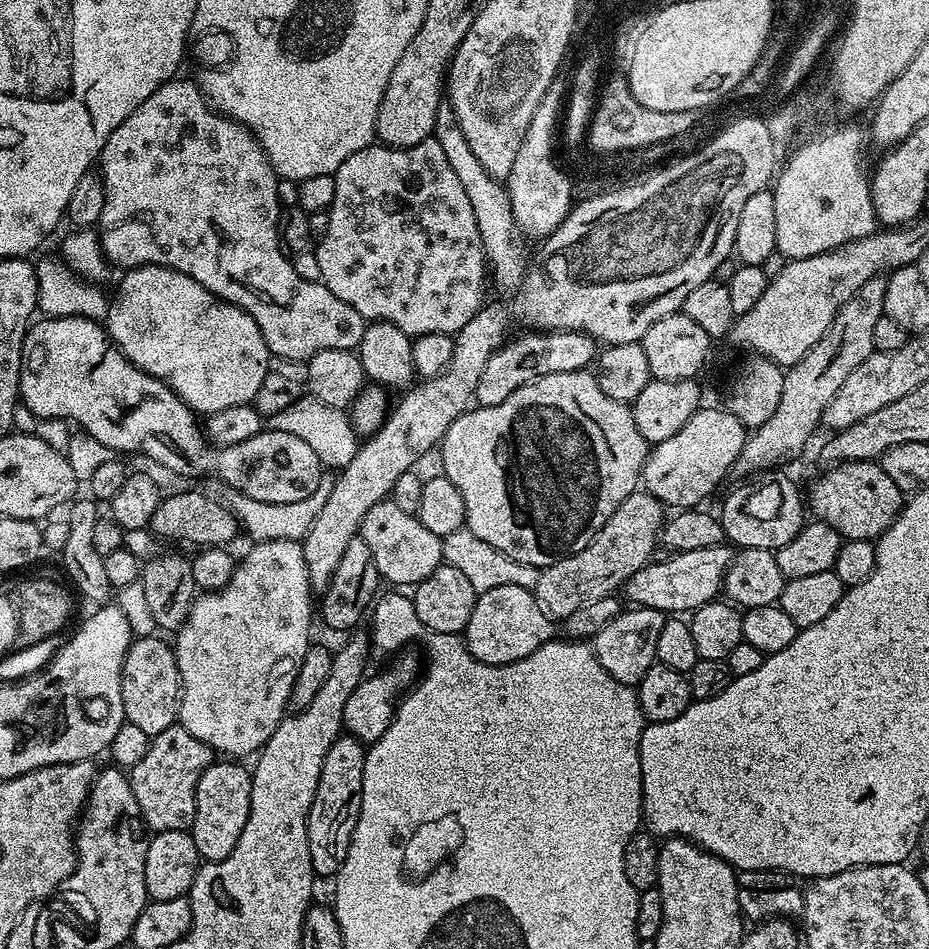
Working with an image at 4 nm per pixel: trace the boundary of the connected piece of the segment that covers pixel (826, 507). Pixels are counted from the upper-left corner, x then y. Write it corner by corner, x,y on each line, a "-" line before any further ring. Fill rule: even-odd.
842,460
825,469
806,492
811,515
829,524
844,540
879,540
904,507
905,493
894,486
886,470
875,460

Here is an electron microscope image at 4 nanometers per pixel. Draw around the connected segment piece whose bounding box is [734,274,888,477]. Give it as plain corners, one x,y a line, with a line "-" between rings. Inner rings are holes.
884,274
870,278
870,282
866,282
866,286
862,286
862,290
858,290
858,294
854,294
854,298
850,298
842,310
838,310
834,322
830,322
826,334
818,338
816,345
785,371
778,406
774,414
756,427
742,446
742,454
738,454
736,459
735,475
751,477
776,470
784,466
787,460
803,454
804,447
811,442
812,435
818,429
826,406
830,406
830,398
838,394
848,375
876,351
874,326
878,318
884,316
887,281
888,277

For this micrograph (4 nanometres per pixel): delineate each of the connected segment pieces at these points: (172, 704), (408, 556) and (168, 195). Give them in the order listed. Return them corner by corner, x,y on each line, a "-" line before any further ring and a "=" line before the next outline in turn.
156,636
133,639
122,662
122,704
124,719
144,730
148,737
177,723
180,710
180,675
173,645
=
389,498
370,506
366,518
360,523
359,536
370,546
370,554
374,558
374,566
378,570
381,581
390,583
392,586
415,586
430,578
434,570
443,561
441,537
434,535
416,515
406,514
399,506
=
173,78
162,86
158,86
158,90
154,90
154,94
150,94
150,98
146,98
146,102
142,102
142,106
138,106
138,110
134,110
134,114
130,114
130,118
126,118
126,122
122,122
113,130
110,138
106,138
106,146
100,151
98,171
104,180
104,201
102,202
98,235
100,249
104,252
105,260
109,265
116,267
117,264
120,270
157,264
173,268
194,278
194,282
206,286
206,290
210,290
210,294
214,294
219,300
238,306
246,314
250,314
250,318
254,318
254,322
258,322
258,330
262,330
262,338
272,356
281,356
284,360
306,362
314,354
318,354
318,350
359,349
360,339
366,327
364,317
358,314
358,310
354,310
354,306
346,306
346,302
342,302
342,298
334,298
334,294
330,294
330,290
319,280
298,278
298,270
294,270
291,259
281,245
278,218
282,205
278,198
278,186
276,185
278,177
272,169
272,163
268,161
268,156
256,140
256,135
245,124
231,120
223,112
217,112
204,99
200,85
195,79
180,79

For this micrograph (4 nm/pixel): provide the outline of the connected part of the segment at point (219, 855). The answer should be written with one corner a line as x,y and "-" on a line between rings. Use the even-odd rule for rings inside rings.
232,758
221,759
219,762
213,762
210,767
202,774
202,778
198,778
198,786
196,787
196,813
194,814
194,822
191,826
191,834
194,838
194,846
198,846
198,854
201,861
211,862
226,858
226,854
230,854
230,850
234,850
234,846
238,846
238,838
242,838
242,830
246,830
246,818
250,818
250,790
252,789
252,773
246,767
243,768
243,763
237,762

